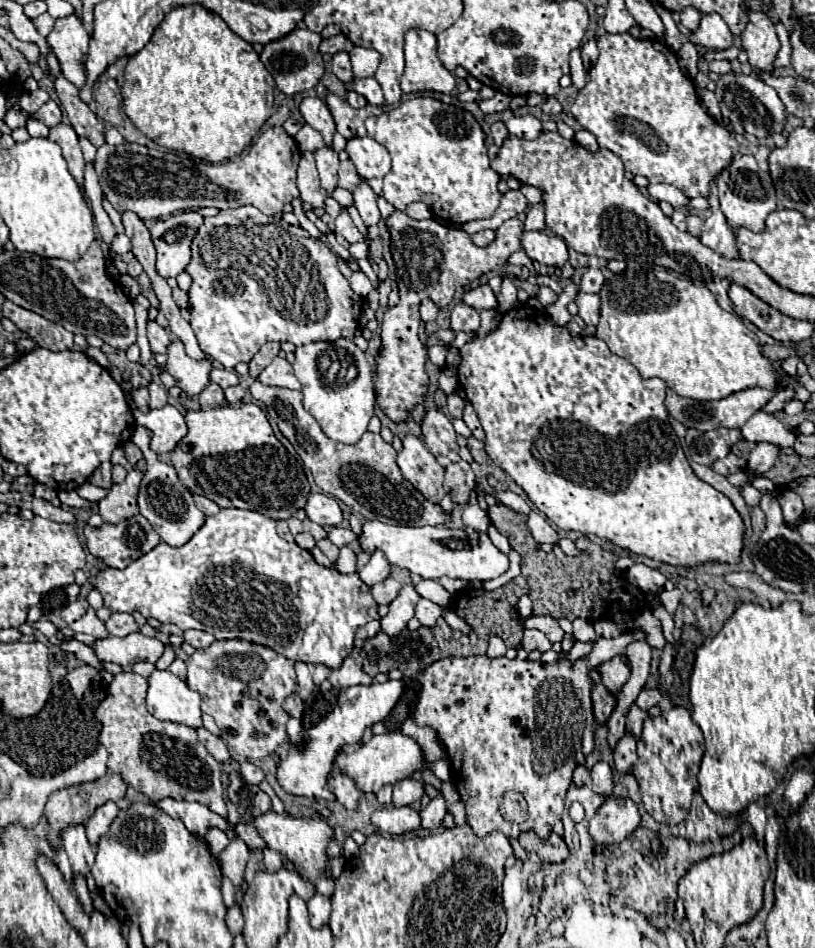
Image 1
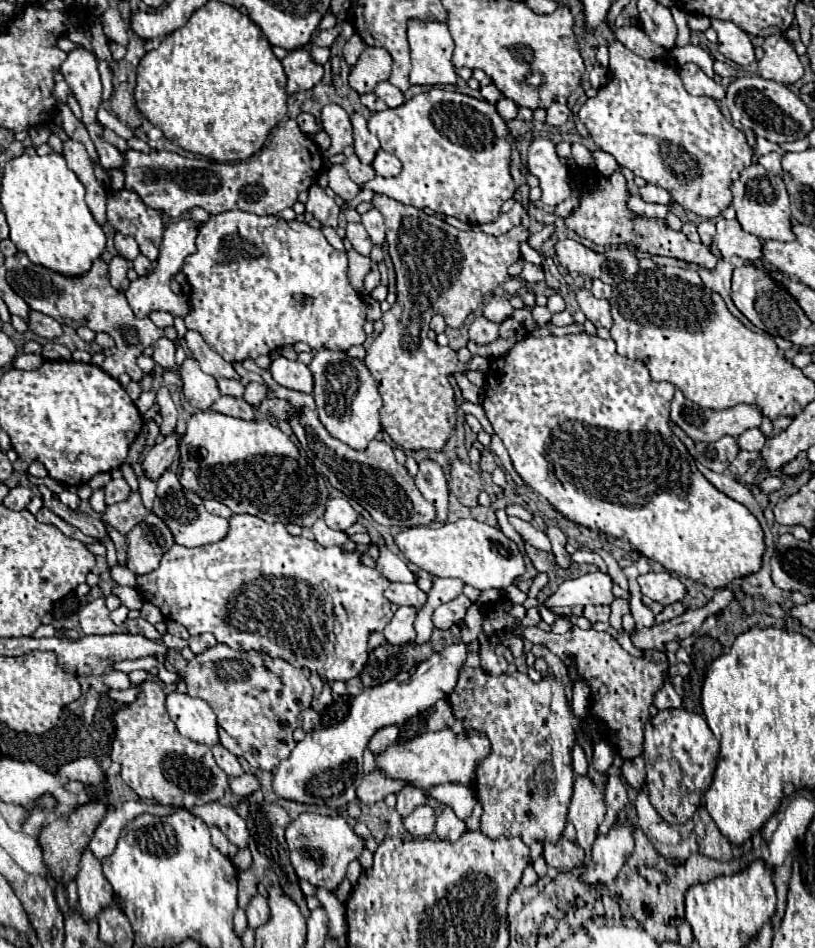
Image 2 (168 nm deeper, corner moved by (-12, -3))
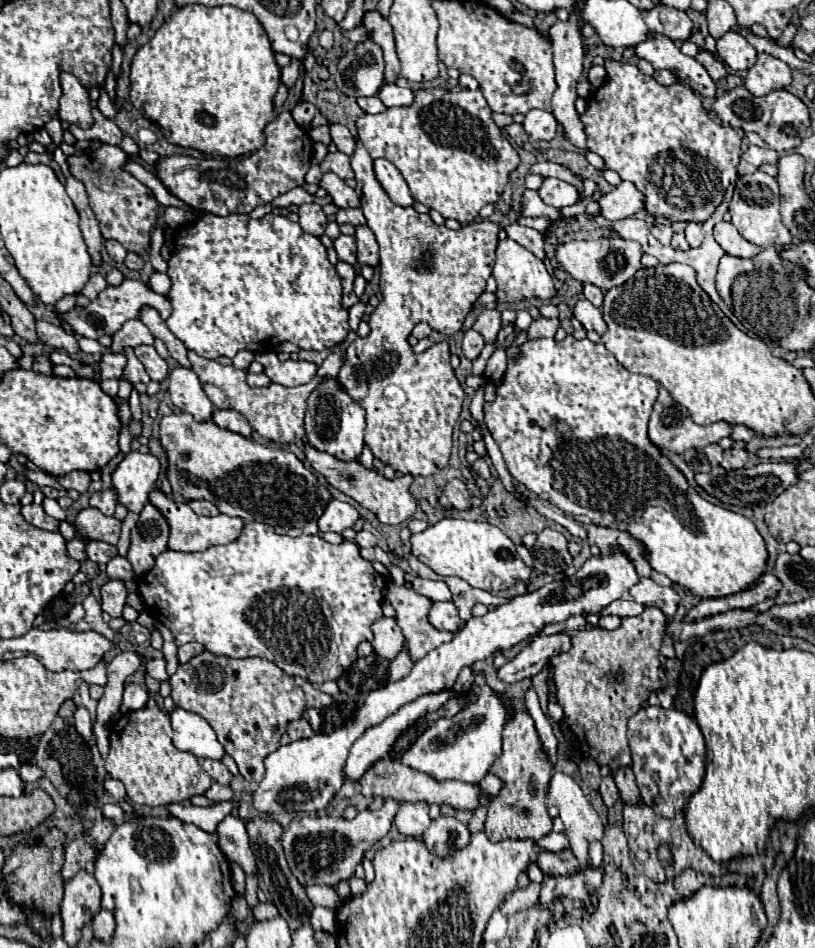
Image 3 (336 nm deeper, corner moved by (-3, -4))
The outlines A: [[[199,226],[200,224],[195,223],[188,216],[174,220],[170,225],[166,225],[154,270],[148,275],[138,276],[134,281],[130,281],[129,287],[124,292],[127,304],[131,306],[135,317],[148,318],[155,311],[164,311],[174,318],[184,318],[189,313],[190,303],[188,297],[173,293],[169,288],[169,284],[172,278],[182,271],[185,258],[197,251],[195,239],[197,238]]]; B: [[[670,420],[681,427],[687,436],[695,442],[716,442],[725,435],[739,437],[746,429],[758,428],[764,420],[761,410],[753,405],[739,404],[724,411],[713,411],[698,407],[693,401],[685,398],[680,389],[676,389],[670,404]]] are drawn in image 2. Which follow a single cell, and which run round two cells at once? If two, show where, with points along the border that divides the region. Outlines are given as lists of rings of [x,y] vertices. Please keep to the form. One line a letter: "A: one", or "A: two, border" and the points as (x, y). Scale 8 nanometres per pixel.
A: one
B: one

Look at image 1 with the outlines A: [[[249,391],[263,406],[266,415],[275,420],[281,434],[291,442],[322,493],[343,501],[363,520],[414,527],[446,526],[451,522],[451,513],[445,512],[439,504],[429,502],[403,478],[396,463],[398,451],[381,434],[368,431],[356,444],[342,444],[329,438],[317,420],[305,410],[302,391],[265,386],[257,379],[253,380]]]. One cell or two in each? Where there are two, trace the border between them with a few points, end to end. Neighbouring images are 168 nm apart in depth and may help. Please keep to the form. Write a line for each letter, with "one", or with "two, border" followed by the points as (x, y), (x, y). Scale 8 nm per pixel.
A: one

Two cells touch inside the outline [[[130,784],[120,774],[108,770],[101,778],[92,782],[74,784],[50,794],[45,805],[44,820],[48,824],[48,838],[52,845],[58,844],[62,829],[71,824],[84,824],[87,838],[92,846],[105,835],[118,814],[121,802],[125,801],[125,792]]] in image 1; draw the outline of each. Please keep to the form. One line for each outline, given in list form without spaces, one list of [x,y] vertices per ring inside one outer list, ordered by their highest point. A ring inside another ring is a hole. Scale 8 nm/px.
[[[108,770],[101,778],[92,780],[92,782],[83,782],[74,784],[50,794],[47,804],[45,805],[44,820],[48,824],[48,838],[52,845],[58,844],[62,829],[71,824],[84,824],[91,817],[95,810],[108,802],[109,800],[121,804],[125,801],[125,792],[130,784],[123,780],[120,774]]]
[[[111,800],[99,806],[94,814],[85,822],[85,830],[89,843],[96,846],[98,840],[105,835],[118,814],[120,804]]]

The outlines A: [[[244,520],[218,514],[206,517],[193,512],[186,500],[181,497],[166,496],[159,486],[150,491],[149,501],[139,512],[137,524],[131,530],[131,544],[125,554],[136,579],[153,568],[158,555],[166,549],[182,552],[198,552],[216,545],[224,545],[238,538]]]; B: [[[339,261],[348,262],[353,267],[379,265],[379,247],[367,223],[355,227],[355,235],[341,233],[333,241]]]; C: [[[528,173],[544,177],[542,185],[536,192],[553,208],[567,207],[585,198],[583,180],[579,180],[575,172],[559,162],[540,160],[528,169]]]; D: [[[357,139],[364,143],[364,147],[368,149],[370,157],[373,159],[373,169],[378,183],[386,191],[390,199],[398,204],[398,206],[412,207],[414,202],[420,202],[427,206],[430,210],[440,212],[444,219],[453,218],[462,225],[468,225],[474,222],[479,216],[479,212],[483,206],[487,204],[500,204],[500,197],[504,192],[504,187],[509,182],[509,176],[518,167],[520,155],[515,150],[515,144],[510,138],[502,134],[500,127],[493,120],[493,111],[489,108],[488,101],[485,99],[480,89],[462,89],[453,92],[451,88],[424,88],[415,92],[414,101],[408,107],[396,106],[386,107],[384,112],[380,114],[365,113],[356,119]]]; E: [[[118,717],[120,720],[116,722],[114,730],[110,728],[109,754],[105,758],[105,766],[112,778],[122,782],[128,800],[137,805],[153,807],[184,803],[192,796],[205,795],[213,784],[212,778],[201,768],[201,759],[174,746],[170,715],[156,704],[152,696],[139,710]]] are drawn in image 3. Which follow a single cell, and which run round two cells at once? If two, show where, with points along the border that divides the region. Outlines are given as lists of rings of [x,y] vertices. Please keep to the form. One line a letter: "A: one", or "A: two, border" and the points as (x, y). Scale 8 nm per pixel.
A: two, border (148, 501), (166, 520), (169, 528), (166, 542), (167, 548)
B: two, border (355, 235), (356, 250), (358, 265)
C: two, border (544, 177), (552, 176), (567, 181), (576, 190), (579, 199)
D: two, border (373, 159), (377, 157), (387, 159), (399, 172), (407, 185), (411, 197), (415, 201)
E: one

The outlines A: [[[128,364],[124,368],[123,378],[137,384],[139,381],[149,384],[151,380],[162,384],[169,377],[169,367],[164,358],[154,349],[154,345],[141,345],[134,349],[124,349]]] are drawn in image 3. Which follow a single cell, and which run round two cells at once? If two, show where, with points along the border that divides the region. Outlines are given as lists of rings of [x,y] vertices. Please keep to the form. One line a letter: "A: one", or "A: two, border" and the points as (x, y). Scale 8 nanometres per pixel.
A: two, border (133, 349), (133, 354), (151, 379)

